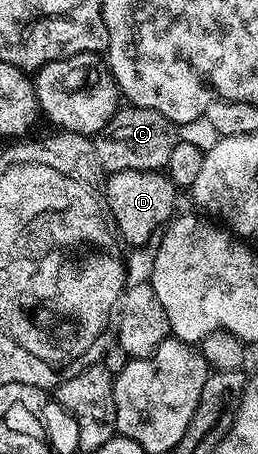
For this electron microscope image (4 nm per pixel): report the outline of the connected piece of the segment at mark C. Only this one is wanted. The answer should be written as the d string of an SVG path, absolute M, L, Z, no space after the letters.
M121 106L116 109L114 118L106 122L104 129L96 133L94 143L98 162L104 167L105 173L111 174L118 170L159 172L167 169L177 139L177 125L158 114L158 110Z

